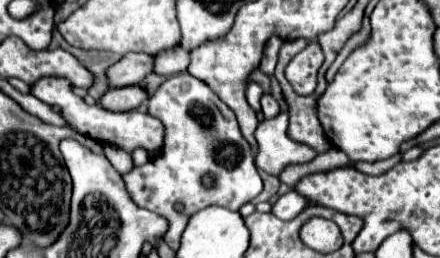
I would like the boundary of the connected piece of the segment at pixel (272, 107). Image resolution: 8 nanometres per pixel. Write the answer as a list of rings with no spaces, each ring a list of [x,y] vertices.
[[[264,94],[260,100],[262,112],[266,119],[274,118],[280,112],[280,106],[278,102],[270,96],[270,94]]]

